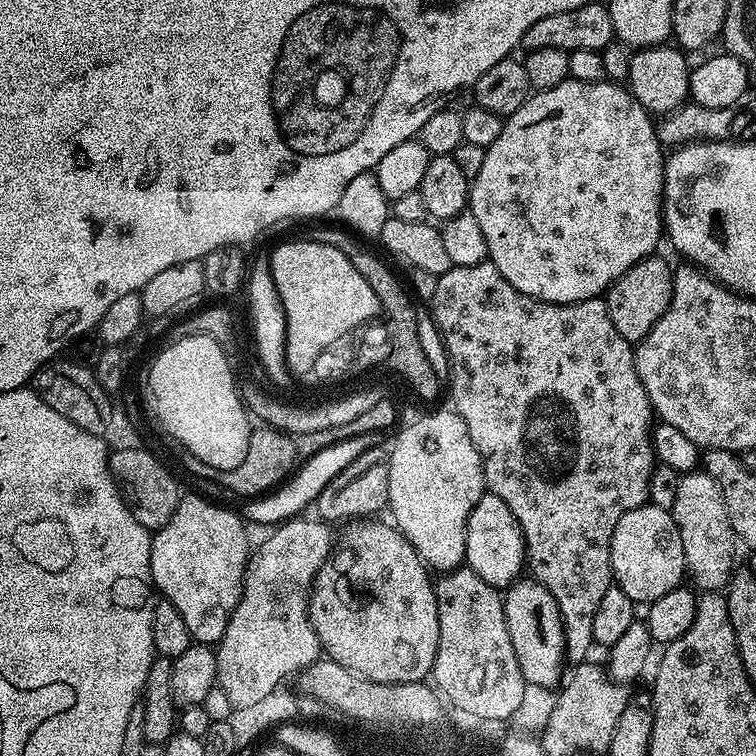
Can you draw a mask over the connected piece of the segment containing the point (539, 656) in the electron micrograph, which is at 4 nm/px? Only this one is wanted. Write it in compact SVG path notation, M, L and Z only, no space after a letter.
M521 578L508 585L503 598L506 630L510 630L510 643L514 645L518 670L522 670L525 685L555 689L566 672L566 653L562 614L558 602L554 602L554 594L534 578Z

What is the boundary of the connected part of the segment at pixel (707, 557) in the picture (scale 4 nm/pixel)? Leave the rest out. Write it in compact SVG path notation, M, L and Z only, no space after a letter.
M703 470L683 473L678 482L678 498L671 513L682 534L684 567L690 580L692 576L691 583L701 593L727 589L734 571L732 555L738 549L738 541L730 526L726 502L722 502L722 490L718 490L718 482L714 482L714 478L710 478Z

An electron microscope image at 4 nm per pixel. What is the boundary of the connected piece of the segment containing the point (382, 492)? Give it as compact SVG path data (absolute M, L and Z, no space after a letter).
M377 446L366 450L366 454L358 454L346 470L338 470L326 486L322 486L322 494L314 501L315 515L329 525L336 526L339 520L358 522L363 518L372 518L375 512L385 511L388 508L390 494L390 458L389 449Z

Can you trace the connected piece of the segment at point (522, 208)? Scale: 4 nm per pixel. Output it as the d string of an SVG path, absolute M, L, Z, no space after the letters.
M569 78L550 90L533 91L523 106L514 110L514 114L504 120L498 138L494 138L492 145L484 149L482 170L478 170L468 189L468 208L474 218L478 218L478 227L486 238L488 260L498 266L502 278L506 278L506 282L510 282L514 290L547 304L577 304L583 300L603 297L608 287L622 274L626 274L630 266L653 255L657 251L656 243L662 240L665 159L666 152L656 137L653 117L632 97L627 87L616 82L583 84Z

